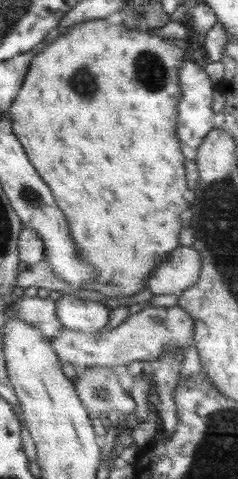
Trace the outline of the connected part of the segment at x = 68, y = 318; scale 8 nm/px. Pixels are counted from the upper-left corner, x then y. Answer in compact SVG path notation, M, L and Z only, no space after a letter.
M73 293L55 301L55 315L70 330L88 334L100 333L108 324L109 311L104 304L82 300Z

